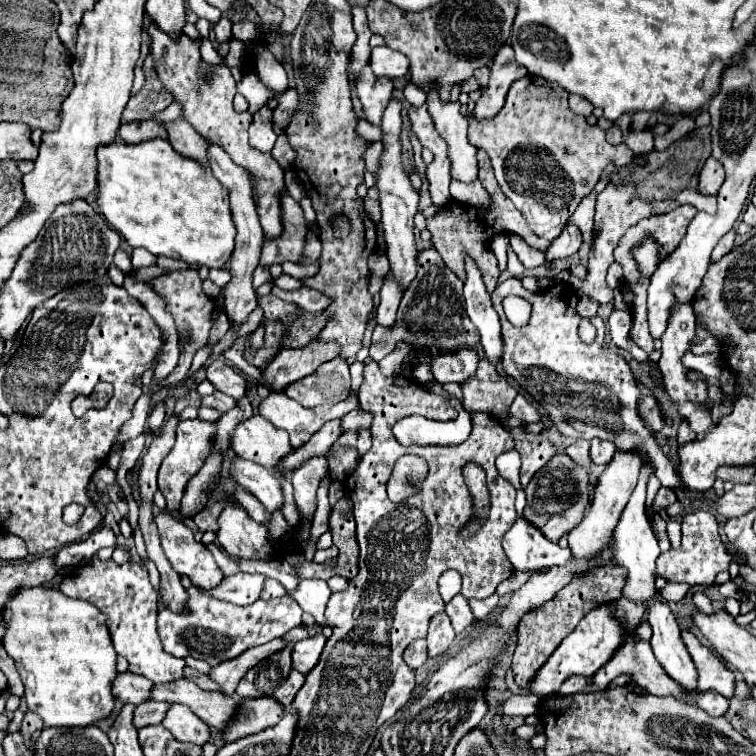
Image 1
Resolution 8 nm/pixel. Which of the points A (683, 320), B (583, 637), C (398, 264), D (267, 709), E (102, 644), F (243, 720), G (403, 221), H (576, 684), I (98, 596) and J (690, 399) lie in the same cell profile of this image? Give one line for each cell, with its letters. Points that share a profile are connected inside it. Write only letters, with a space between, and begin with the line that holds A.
A J
B
C G
D F
E
H
I

